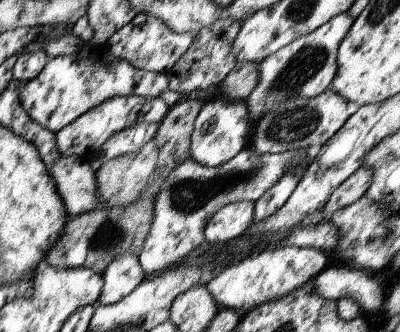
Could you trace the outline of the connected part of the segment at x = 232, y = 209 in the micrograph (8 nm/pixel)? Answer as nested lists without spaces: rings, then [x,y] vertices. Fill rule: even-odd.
[[[247,201],[225,205],[206,222],[206,242],[222,244],[240,237],[253,224],[254,210],[255,204]]]

